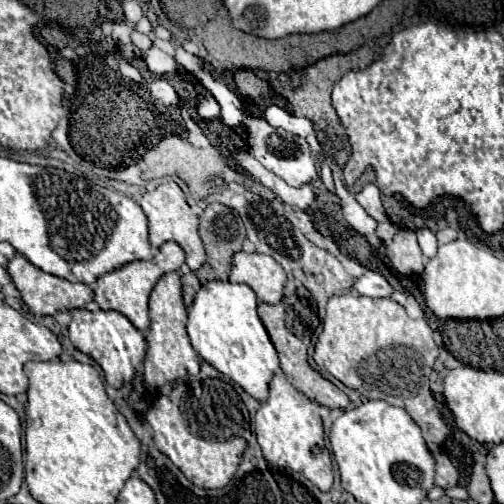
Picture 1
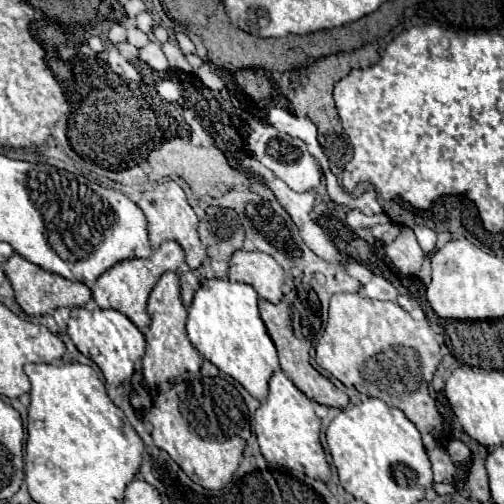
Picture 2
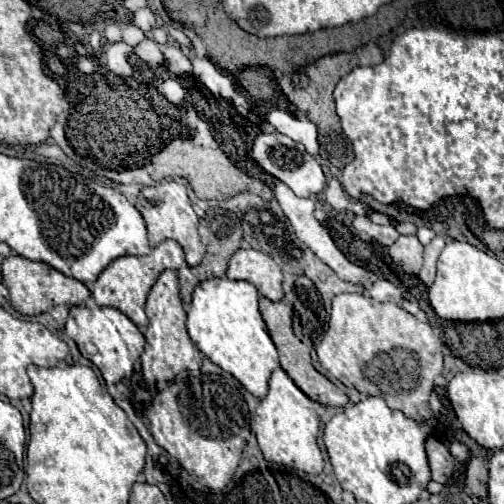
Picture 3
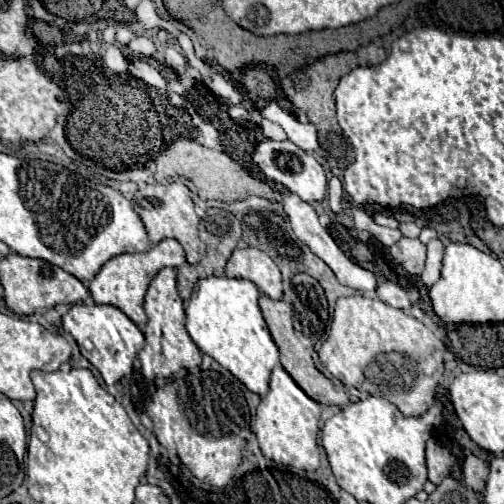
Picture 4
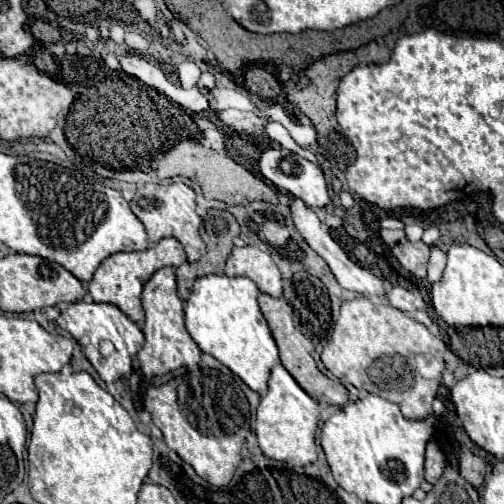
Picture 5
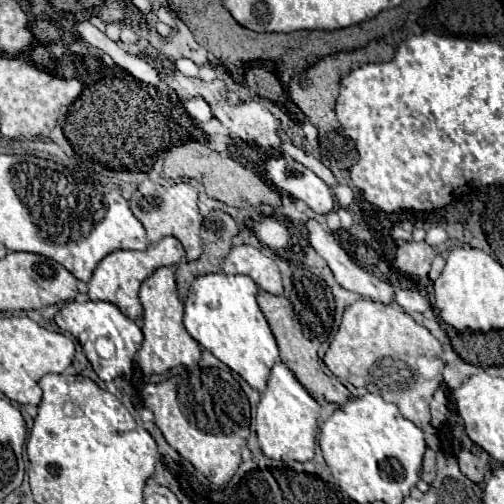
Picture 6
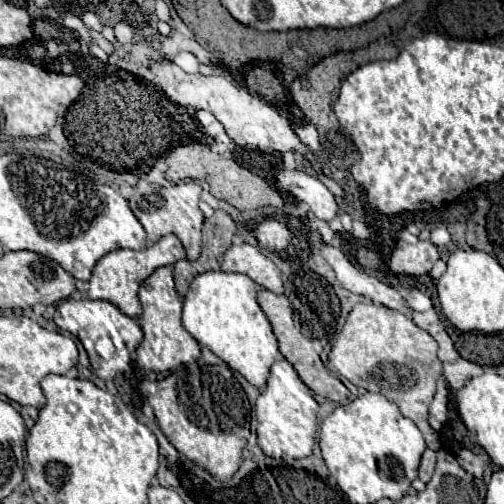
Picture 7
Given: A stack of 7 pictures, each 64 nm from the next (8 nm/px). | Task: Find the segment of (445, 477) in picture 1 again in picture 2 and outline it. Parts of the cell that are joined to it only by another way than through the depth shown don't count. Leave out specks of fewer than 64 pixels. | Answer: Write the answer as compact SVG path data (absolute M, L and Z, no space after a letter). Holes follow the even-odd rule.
M436 446L436 448L428 450L428 456L430 456L430 462L432 462L432 470L434 470L434 482L436 484L440 484L440 482L450 484L454 480L456 468L454 468L454 462L450 460L446 448Z

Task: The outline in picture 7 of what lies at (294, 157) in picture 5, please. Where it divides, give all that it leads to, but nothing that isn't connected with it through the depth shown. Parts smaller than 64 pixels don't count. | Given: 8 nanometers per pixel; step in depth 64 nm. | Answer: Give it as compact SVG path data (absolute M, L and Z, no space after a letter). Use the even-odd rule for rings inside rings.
M276 166L274 176L276 176L276 184L282 190L306 202L320 220L328 222L338 214L338 204L334 194L316 176L304 170L286 170L284 166Z

